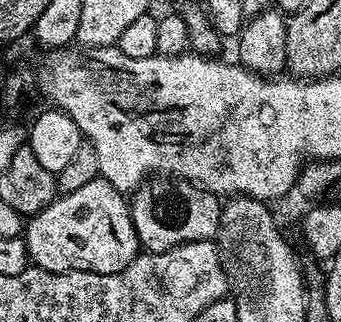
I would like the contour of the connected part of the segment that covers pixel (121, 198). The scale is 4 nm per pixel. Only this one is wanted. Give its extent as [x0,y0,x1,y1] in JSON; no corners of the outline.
[25,176,141,273]

